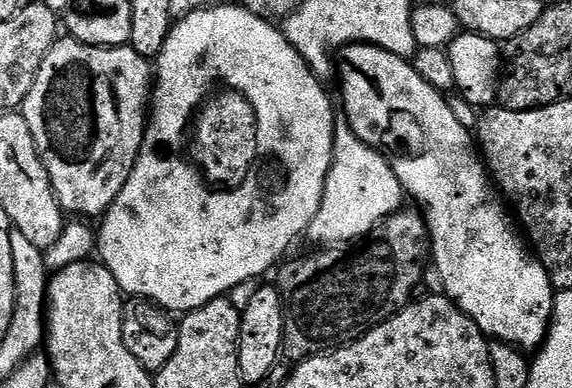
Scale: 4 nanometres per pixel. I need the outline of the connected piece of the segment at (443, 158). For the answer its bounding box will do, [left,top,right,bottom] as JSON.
[336,43,556,353]

